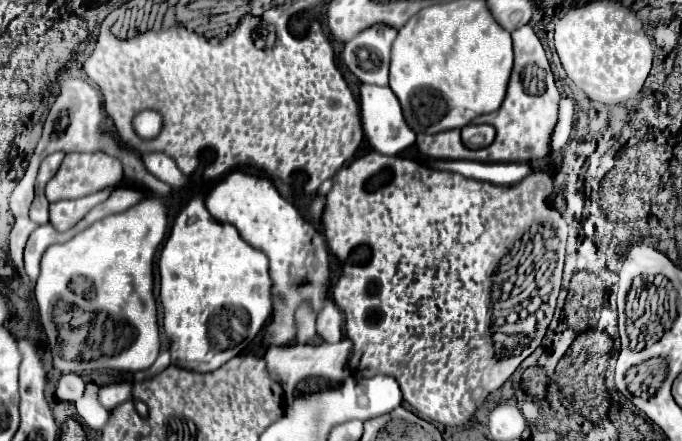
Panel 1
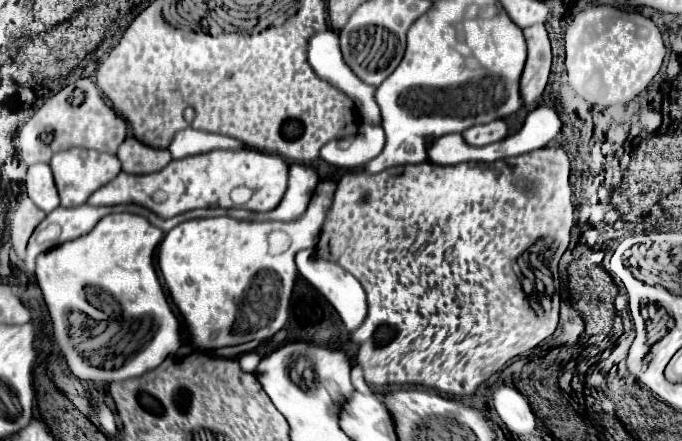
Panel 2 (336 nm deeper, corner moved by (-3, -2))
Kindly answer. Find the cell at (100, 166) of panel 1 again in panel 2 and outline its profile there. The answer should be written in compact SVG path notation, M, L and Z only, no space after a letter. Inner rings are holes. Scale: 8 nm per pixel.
M67 149L63 153L57 153L49 165L51 165L53 177L55 177L55 185L59 189L63 207L83 205L91 193L95 193L99 187L107 185L121 173L121 163L115 155L99 153L99 151L91 151L91 149Z

